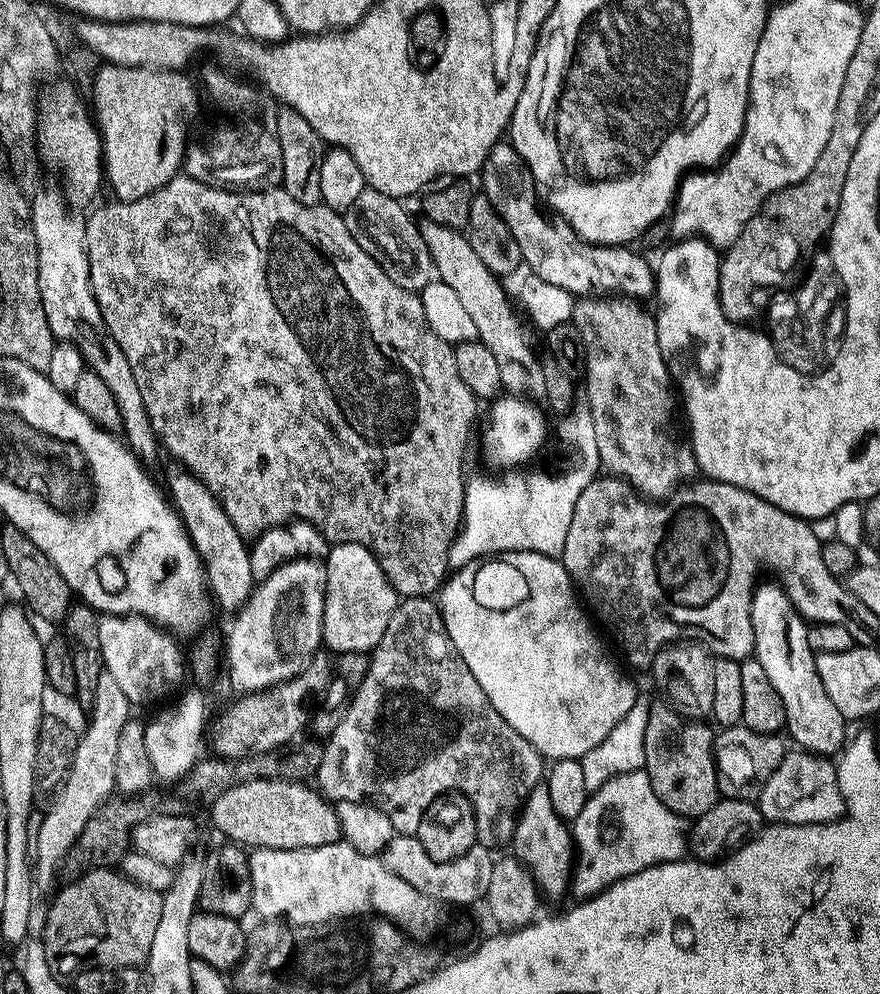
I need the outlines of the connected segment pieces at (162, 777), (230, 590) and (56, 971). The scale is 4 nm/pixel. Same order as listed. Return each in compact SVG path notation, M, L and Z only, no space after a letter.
M196 688L183 692L171 701L173 704L169 708L162 709L152 721L144 724L146 754L150 754L150 766L159 783L175 785L183 780L184 773L189 772L202 756L200 731L203 730L204 719L208 716L207 710L204 709L204 696Z
M183 466L172 467L176 468L172 468L168 472L168 488L166 484L166 492L170 497L170 503L176 509L176 513L180 516L180 520L183 522L184 528L192 540L192 544L198 550L200 561L204 564L204 572L208 576L209 593L214 597L215 603L219 607L221 604L228 611L228 614L235 614L239 612L240 608L250 598L254 587L254 581L250 574L249 545L246 543L245 537L241 536L240 531L230 522L230 518L222 510L212 491L194 473L188 471L187 468Z
M96 868L73 880L76 880L73 884L55 893L56 901L49 906L48 917L44 920L42 939L46 962L50 962L53 976L71 978L87 968L140 968L154 942L158 918L162 914L162 895L136 885L112 868Z

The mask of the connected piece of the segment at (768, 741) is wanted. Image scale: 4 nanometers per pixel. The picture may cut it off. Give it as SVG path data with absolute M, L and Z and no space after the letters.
M743 723L729 728L720 728L714 736L714 751L716 753L716 777L720 787L721 797L730 800L755 801L766 786L770 774L778 770L784 761L783 735L774 732L755 732L745 728Z

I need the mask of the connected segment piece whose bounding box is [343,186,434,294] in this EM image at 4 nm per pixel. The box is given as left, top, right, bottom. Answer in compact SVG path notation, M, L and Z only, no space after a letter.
M365 186L354 201L354 206L350 206L343 217L350 238L354 238L354 242L358 242L358 246L362 246L362 250L366 250L366 254L382 266L390 282L419 294L434 279L431 252L423 241L417 221L412 221L400 204L403 203L397 197Z

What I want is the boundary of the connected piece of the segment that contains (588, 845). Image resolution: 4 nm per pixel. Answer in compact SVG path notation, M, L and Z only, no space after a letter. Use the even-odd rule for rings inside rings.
M643 770L618 774L602 786L598 786L598 790L590 793L586 806L582 806L582 814L578 814L578 818L571 821L570 831L574 845L570 892L571 895L576 895L575 899L580 902L597 896L602 890L630 874L638 874L650 866L683 860L689 851L689 821L674 814L674 810L670 810L670 806L666 806L666 802L662 802L662 798L654 794L654 786L650 786L650 778Z

